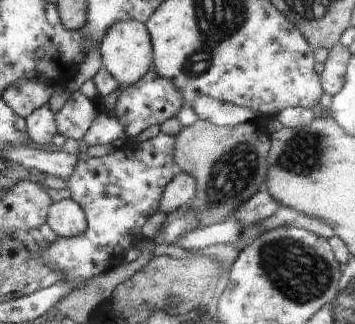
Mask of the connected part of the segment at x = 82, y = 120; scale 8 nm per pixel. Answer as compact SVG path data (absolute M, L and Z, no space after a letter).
M80 91L71 93L64 107L55 114L57 133L80 141L93 125L97 115L97 108Z

